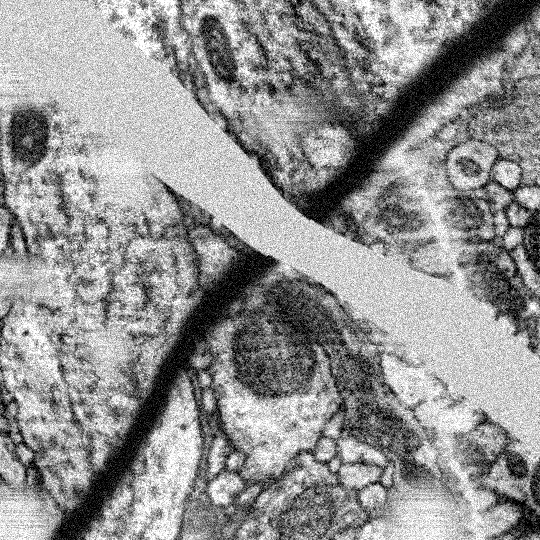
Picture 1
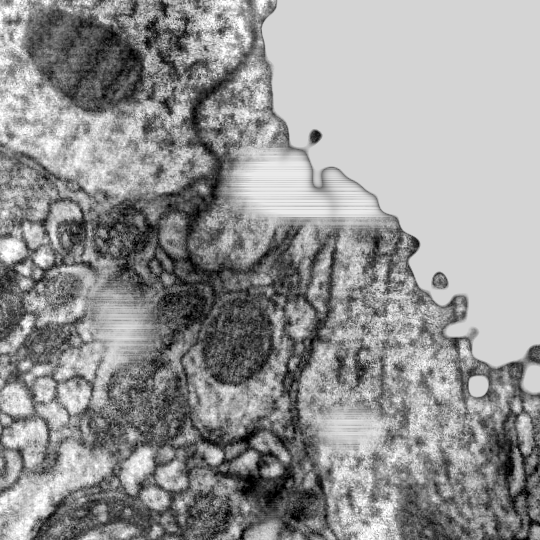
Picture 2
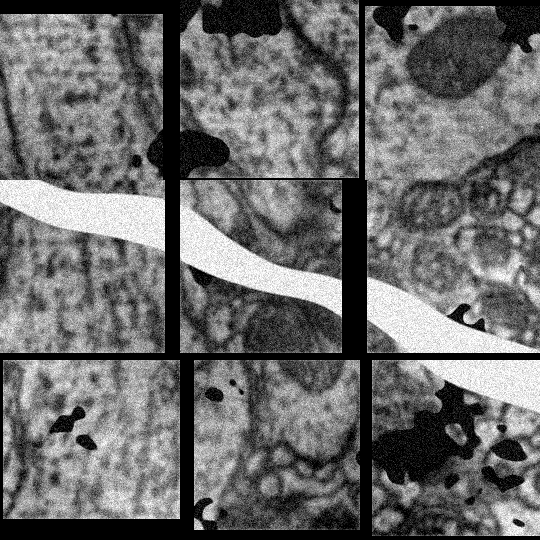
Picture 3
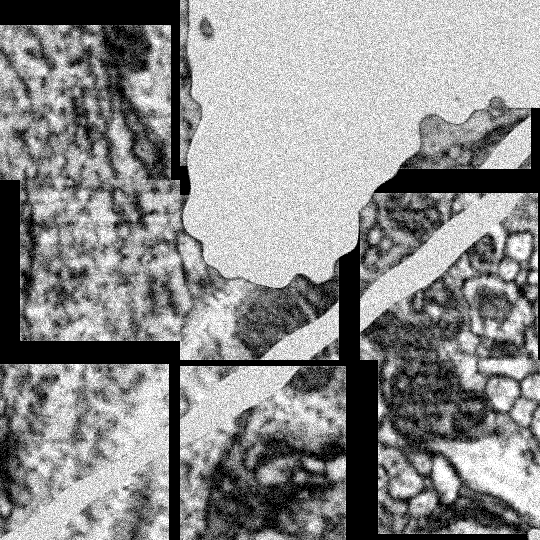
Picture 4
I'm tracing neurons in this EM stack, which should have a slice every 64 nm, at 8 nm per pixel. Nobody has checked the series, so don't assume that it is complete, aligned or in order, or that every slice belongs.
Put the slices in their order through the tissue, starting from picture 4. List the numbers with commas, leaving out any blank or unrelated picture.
4, 2, 3, 1

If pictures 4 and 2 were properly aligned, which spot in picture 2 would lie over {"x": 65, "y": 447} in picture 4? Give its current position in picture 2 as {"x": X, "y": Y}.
{"x": 448, "y": 442}

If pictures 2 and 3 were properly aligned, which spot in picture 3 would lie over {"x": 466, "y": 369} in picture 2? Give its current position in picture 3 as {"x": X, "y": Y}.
{"x": 66, "y": 370}

